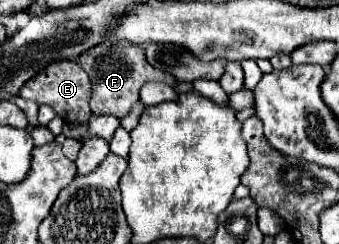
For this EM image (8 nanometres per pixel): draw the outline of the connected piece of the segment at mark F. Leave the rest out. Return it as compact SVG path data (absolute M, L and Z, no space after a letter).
M102 40L98 46L82 52L78 62L92 80L90 108L92 108L92 114L96 116L112 114L116 118L124 118L130 112L132 104L138 102L138 92L146 82L166 82L170 86L176 84L176 80L170 74L156 70L146 62L144 50L140 46L132 46L128 42L120 42L116 46L116 44L110 44L108 40Z

